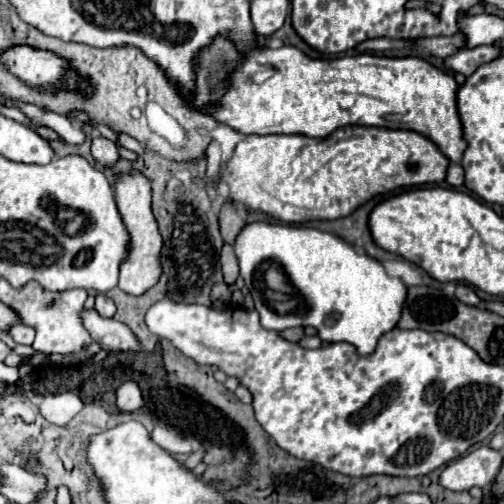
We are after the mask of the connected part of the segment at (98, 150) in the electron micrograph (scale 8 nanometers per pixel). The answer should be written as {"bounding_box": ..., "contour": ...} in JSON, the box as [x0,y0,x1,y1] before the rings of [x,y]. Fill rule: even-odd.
{"bounding_box":[92,137,120,167],"contour":[[[94,137],[92,139],[92,157],[102,167],[114,167],[118,163],[120,155],[118,155],[118,149],[112,141],[108,141],[104,137]]]}

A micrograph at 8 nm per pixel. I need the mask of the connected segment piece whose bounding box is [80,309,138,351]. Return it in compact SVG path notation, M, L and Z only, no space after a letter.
M82 309L80 313L84 327L90 331L96 343L100 343L108 351L138 351L138 341L132 331L108 317L100 317L94 309Z

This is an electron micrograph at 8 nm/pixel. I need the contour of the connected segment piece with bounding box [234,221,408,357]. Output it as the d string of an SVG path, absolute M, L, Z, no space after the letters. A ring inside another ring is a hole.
M254 221L248 223L236 237L234 241L234 251L238 257L238 265L240 265L240 277L244 279L244 285L248 287L256 311L260 313L260 323L266 329L272 331L282 331L288 327L314 327L318 331L318 337L326 343L350 343L356 347L356 353L360 353L362 357L372 355L380 337L388 331L392 331L400 317L402 317L402 309L404 309L404 301L408 297L408 287L404 285L402 279L396 277L388 277L384 271L384 265L374 259L368 257L366 253L358 253L354 249L354 245L350 245L348 241L344 241L338 235L314 229L314 227L292 227L292 225L280 225L280 223L268 223L268 221ZM268 261L276 261L292 287L298 289L298 295L302 295L302 307L296 313L276 313L272 309L266 307L264 299L260 297L260 281L258 279L258 269L268 263Z

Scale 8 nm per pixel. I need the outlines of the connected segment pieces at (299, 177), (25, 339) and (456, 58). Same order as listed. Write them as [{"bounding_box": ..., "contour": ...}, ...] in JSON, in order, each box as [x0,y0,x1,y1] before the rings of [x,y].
[{"bounding_box":[224,125,450,223],"contour":[[[348,125],[336,129],[324,139],[306,135],[248,135],[234,149],[232,161],[224,171],[224,181],[230,187],[230,199],[242,201],[244,207],[264,211],[286,223],[302,223],[306,219],[346,217],[368,199],[390,193],[398,187],[442,183],[448,165],[450,159],[438,149],[438,145],[416,131]]]},{"bounding_box":[10,323,34,345],"contour":[[[18,323],[10,329],[10,337],[16,341],[16,343],[24,343],[24,345],[30,345],[34,341],[34,329],[24,325],[24,323]]]},{"bounding_box":[446,45,502,75],"contour":[[[482,45],[482,47],[474,47],[474,49],[462,49],[456,55],[448,57],[446,65],[452,71],[458,71],[462,75],[470,75],[470,73],[474,73],[474,69],[478,65],[496,59],[500,53],[502,53],[502,49],[496,47],[496,45]]]}]

